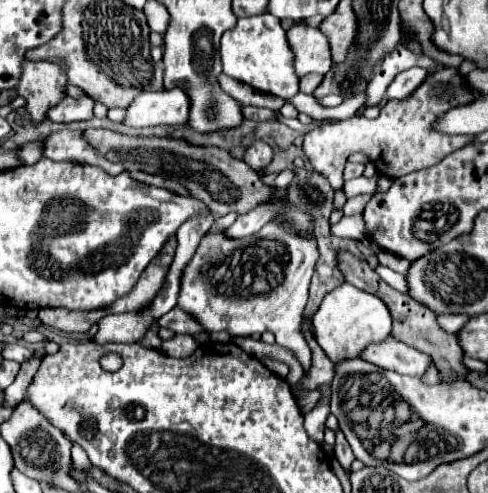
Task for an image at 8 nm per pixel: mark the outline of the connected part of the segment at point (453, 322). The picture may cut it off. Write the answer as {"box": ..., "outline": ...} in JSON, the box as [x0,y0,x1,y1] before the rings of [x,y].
{"box":[437,314,469,334],"outline":[[[447,314],[447,316],[439,316],[437,320],[445,332],[457,334],[463,328],[463,324],[469,320],[469,316],[467,314]]]}

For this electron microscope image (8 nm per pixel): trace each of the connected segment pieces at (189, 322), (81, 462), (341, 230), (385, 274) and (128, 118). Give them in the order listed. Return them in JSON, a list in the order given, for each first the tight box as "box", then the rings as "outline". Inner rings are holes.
[{"box":[159,306,207,334],"outline":[[[175,306],[165,316],[161,316],[159,326],[169,328],[173,332],[185,332],[185,334],[203,334],[203,332],[207,332],[189,312],[181,310],[179,306]]]},{"box":[71,442,92,474],"outline":[[[72,442],[71,456],[79,471],[87,474],[92,464],[85,451],[77,443]]]},{"box":[331,214,367,240],"outline":[[[362,214],[343,216],[337,224],[331,226],[331,234],[363,240],[364,237],[367,237],[367,230],[365,230]]]},{"box":[377,266,409,294],"outline":[[[379,266],[379,268],[377,268],[377,274],[379,274],[389,286],[393,286],[395,290],[399,290],[401,294],[409,294],[409,284],[407,284],[405,276],[401,276],[401,274],[385,268],[385,266]]]},{"box":[121,88,189,128],"outline":[[[181,88],[141,92],[127,108],[121,124],[131,128],[185,124],[189,112],[187,94]]]}]

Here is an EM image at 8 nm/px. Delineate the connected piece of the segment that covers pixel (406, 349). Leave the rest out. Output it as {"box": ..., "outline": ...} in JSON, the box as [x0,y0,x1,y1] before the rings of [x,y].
{"box":[359,336,431,376],"outline":[[[387,336],[385,340],[371,344],[359,354],[359,358],[407,376],[423,376],[423,372],[431,364],[431,358],[427,358],[427,354],[395,340],[393,336]]]}

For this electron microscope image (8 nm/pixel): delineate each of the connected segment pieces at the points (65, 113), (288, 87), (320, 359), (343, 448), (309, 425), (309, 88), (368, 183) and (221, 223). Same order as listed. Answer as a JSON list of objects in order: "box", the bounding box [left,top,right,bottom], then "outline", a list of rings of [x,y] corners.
[{"box":[47,96,93,122],"outline":[[[87,96],[81,98],[63,98],[59,104],[47,110],[47,118],[53,122],[77,122],[93,118],[93,100]]]},{"box":[221,12,299,98],"outline":[[[269,12],[239,18],[237,26],[227,30],[221,38],[223,72],[239,82],[253,86],[259,92],[275,94],[281,98],[293,98],[299,92],[299,76],[295,72],[293,58],[295,56],[287,42],[287,32],[283,30],[279,18]]]},{"box":[299,322,333,390],"outline":[[[303,322],[303,330],[307,336],[307,342],[311,346],[312,364],[301,379],[299,388],[304,390],[319,390],[323,384],[331,384],[333,380],[333,362],[327,358],[327,354],[321,350],[321,346],[311,340],[309,322]]]},{"box":[333,432,355,472],"outline":[[[337,432],[337,444],[333,448],[333,454],[335,454],[337,462],[345,468],[345,472],[351,472],[351,462],[355,460],[355,456],[353,456],[347,440],[343,440],[343,434],[341,432]]]},{"box":[305,386,329,444],"outline":[[[329,386],[321,390],[323,392],[323,402],[311,410],[309,414],[305,414],[305,430],[307,434],[317,442],[317,444],[323,444],[323,434],[325,434],[325,420],[329,416]]]},{"box":[301,74,323,94],"outline":[[[307,74],[307,76],[303,76],[301,78],[301,92],[313,94],[313,90],[321,84],[321,80],[323,80],[323,76],[319,76],[319,74]]]},{"box":[343,176,377,198],"outline":[[[359,176],[355,180],[349,180],[345,182],[343,186],[343,192],[345,192],[345,198],[353,198],[353,196],[359,196],[359,194],[373,194],[377,190],[377,176],[375,178],[365,178],[365,176]]]},{"box":[209,212,235,234],"outline":[[[231,212],[231,214],[227,214],[227,216],[223,216],[223,218],[217,218],[215,222],[213,222],[213,228],[209,230],[209,234],[215,234],[215,232],[221,232],[221,230],[225,230],[225,228],[229,228],[233,222],[235,222],[235,212]]]}]

